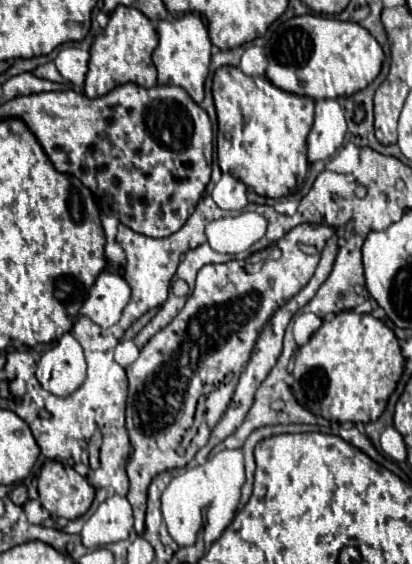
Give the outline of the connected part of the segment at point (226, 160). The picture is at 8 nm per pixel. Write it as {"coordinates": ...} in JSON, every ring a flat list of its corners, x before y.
{"coordinates":[[219,67,213,77,213,101,217,109,217,163,223,173,235,175,245,185,253,187,263,197,285,197,301,189,309,161,307,161,307,133,313,125,315,101,303,95,287,93,275,87,267,77,249,77,237,67]]}

